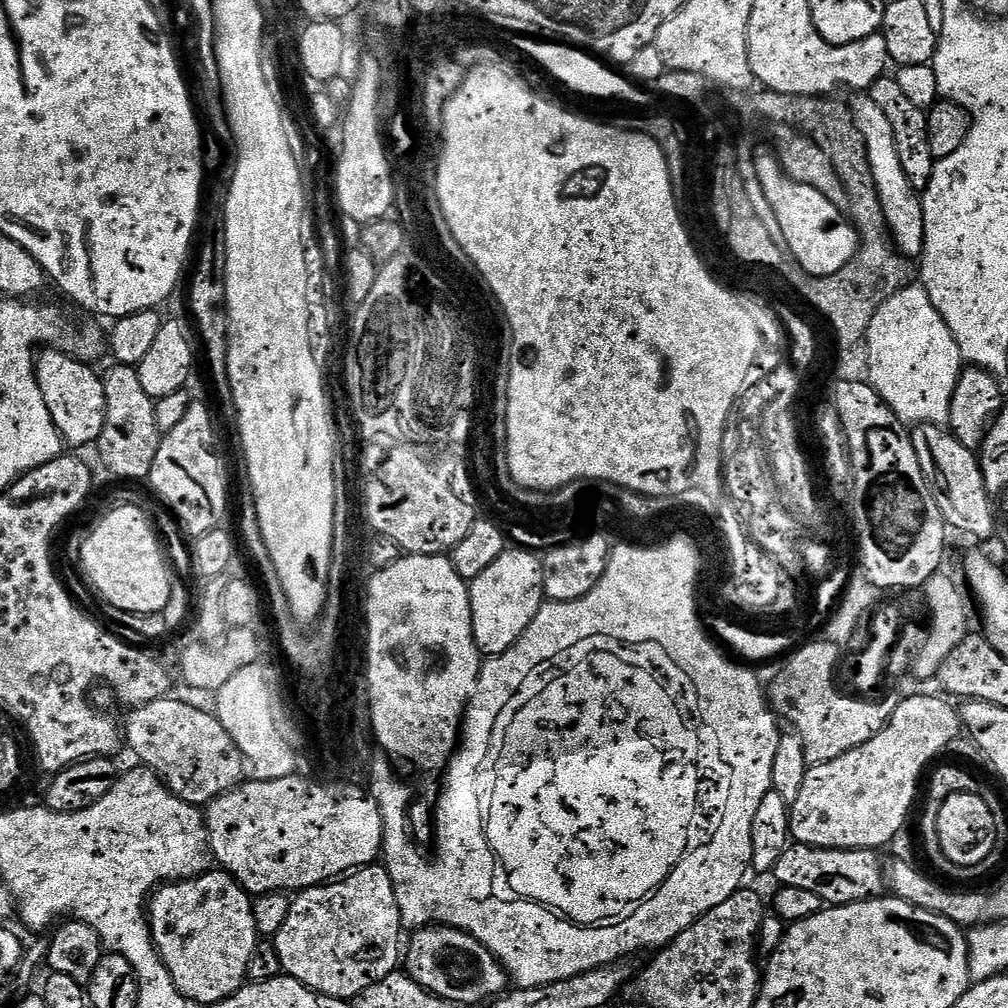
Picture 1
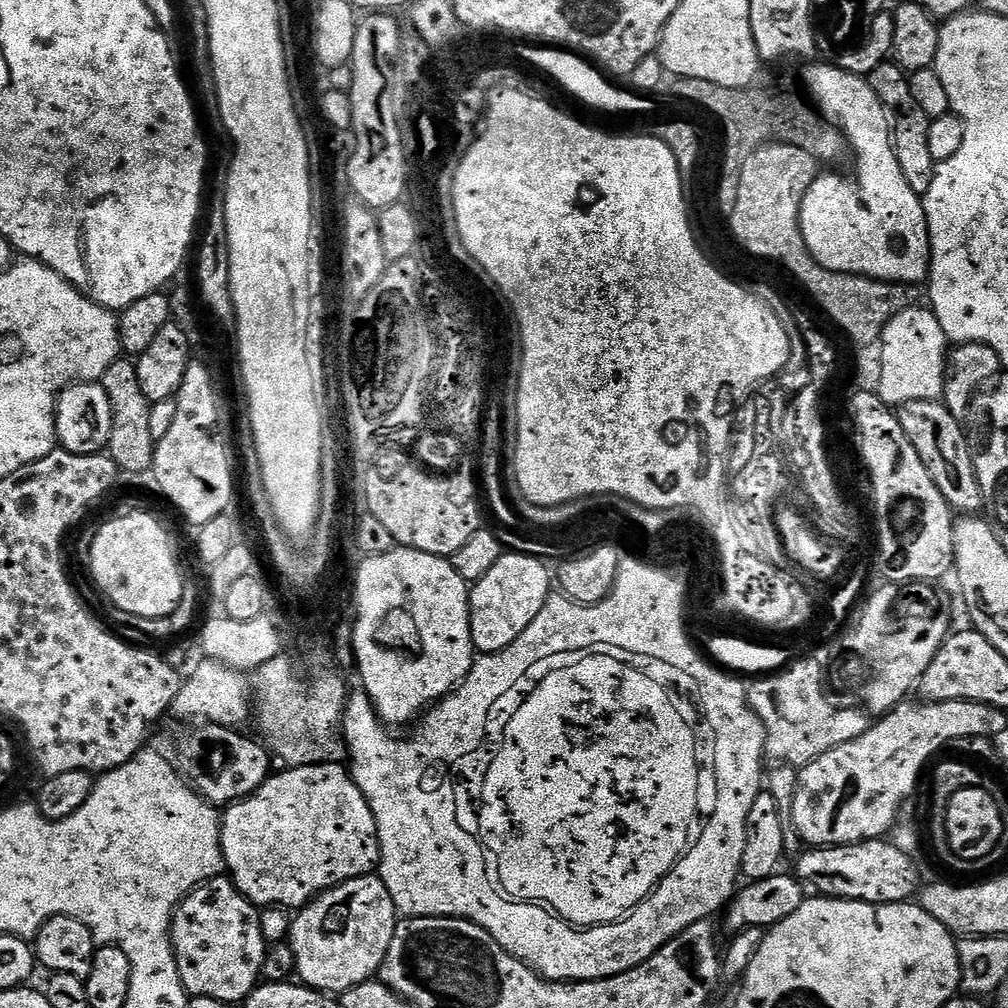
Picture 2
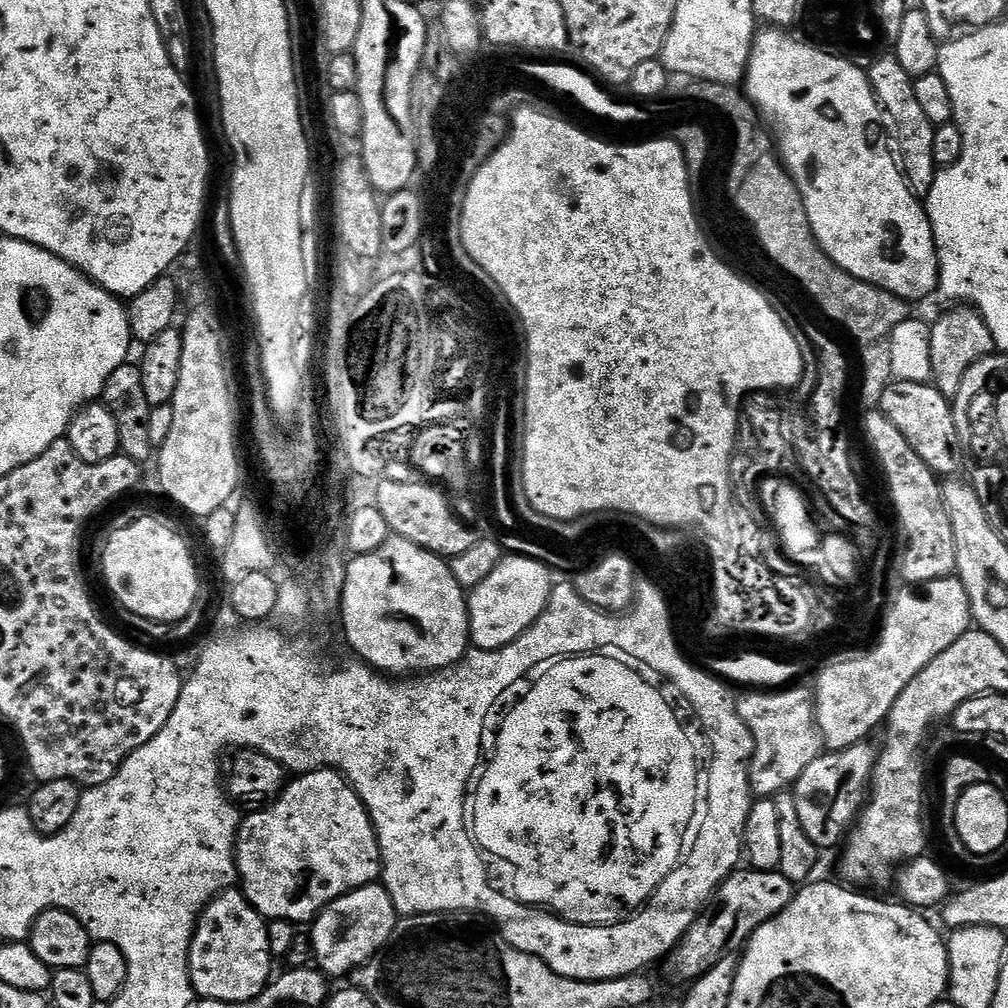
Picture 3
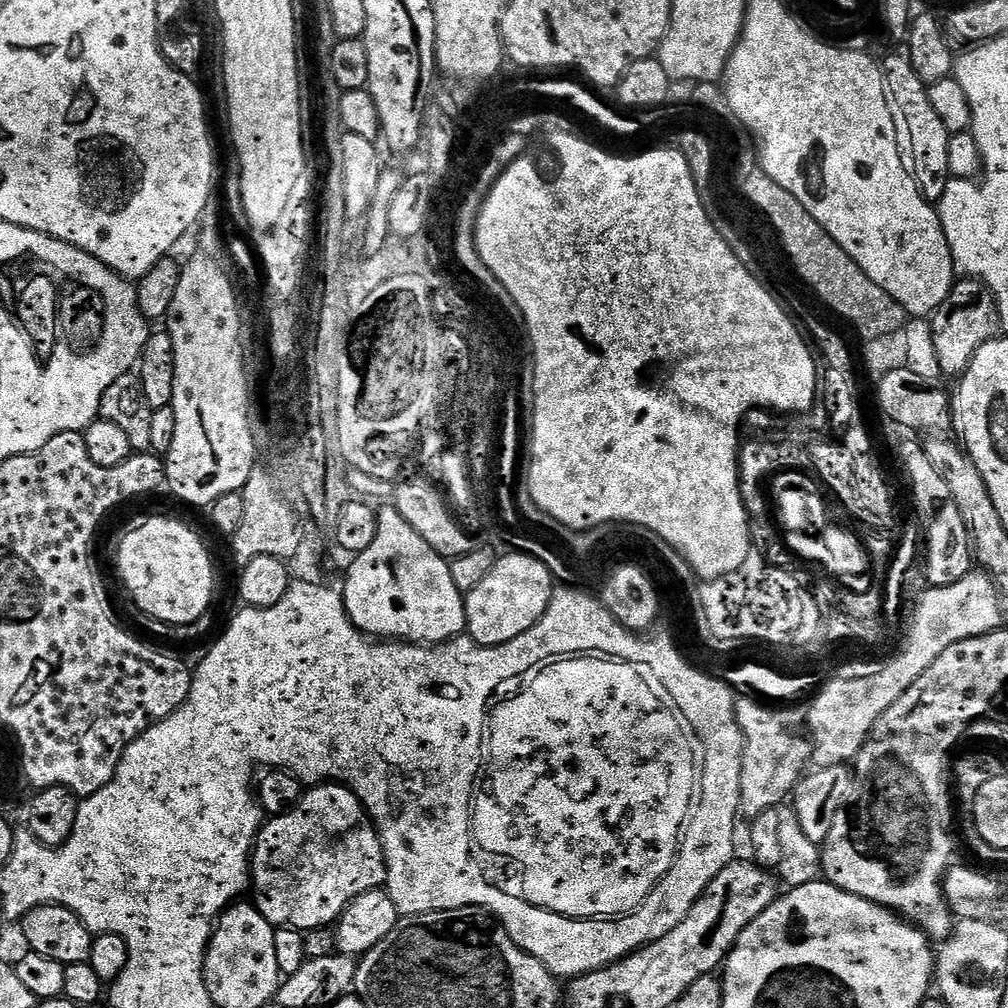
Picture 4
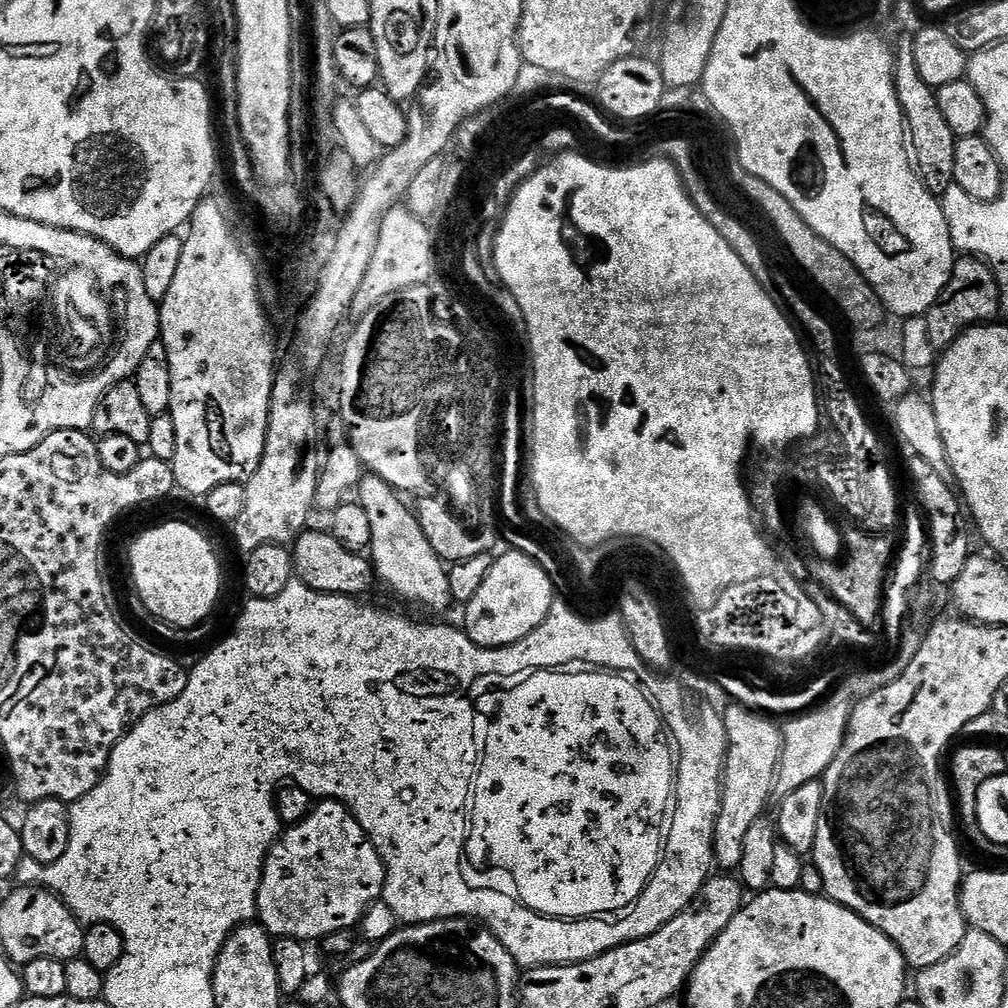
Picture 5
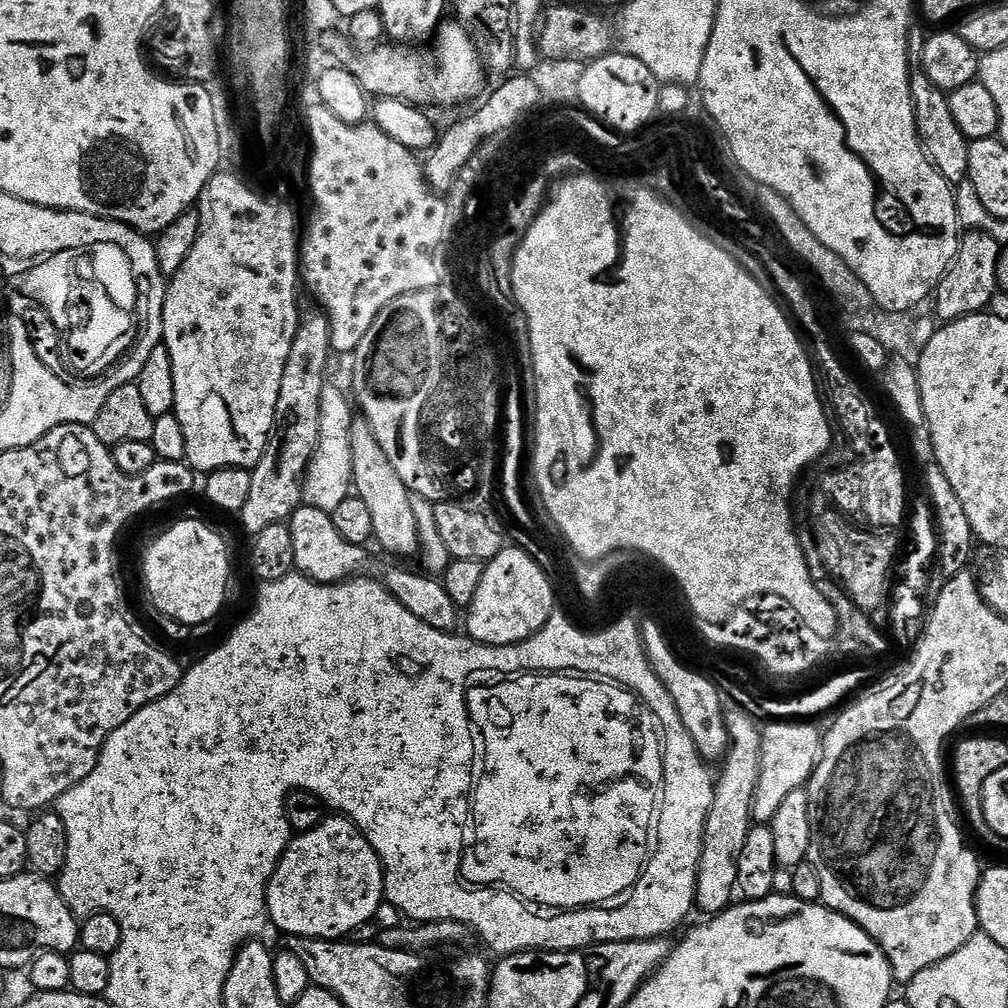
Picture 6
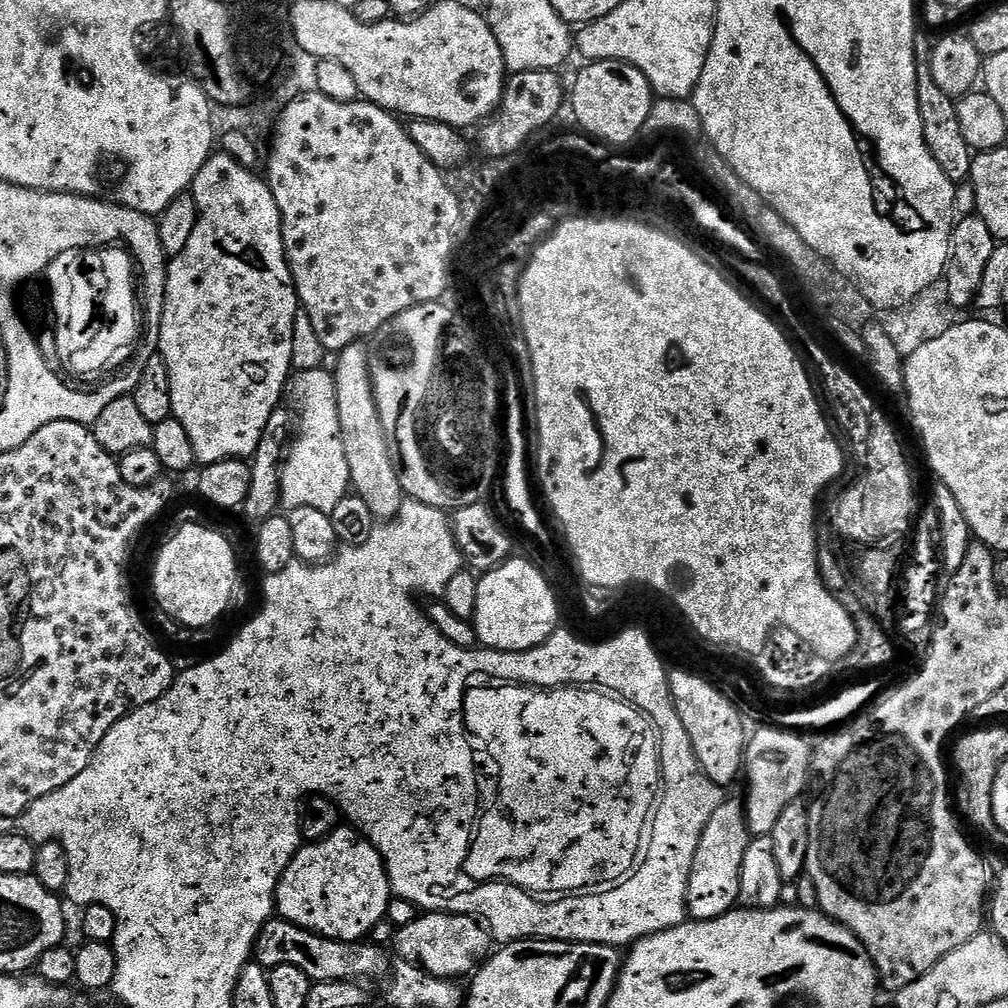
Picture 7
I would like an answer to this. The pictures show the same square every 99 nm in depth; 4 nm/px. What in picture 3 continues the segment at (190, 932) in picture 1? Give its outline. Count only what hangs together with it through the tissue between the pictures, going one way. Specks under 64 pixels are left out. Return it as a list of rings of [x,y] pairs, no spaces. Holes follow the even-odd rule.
[[[233,886],[218,893],[201,912],[188,951],[193,993],[200,1000],[250,1002],[262,994],[273,979],[272,963],[274,957],[265,917],[244,897],[239,887]]]

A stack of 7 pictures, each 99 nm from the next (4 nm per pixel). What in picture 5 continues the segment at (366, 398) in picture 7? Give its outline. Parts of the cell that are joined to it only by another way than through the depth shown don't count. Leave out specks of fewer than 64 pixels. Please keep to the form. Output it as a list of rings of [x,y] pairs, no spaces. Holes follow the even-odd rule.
[[[364,474],[358,485],[358,503],[370,518],[370,561],[375,569],[375,579],[385,584],[396,596],[421,604],[432,612],[440,612],[447,604],[453,603],[445,561],[430,546],[415,511],[402,505],[398,492],[385,480],[371,474]]]

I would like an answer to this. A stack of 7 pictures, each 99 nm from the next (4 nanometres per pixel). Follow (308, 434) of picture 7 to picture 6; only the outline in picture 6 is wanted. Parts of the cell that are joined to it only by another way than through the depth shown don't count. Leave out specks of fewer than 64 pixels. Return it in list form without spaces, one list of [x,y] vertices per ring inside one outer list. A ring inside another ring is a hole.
[[[332,382],[325,383],[322,390],[322,398],[319,410],[319,442],[316,452],[305,472],[305,482],[302,486],[303,501],[312,507],[322,511],[333,512],[333,510],[349,497],[352,487],[352,444],[351,428],[354,423],[354,410],[347,395]]]

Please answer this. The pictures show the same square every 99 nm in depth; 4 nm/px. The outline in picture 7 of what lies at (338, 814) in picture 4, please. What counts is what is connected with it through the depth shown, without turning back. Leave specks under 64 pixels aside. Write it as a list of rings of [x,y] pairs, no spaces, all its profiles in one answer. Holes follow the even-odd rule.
[[[341,826],[326,838],[305,843],[294,854],[276,887],[276,907],[279,919],[288,920],[299,928],[317,932],[331,940],[360,942],[368,938],[379,920],[388,914],[388,904],[394,897],[388,881],[388,867],[378,850],[365,840],[355,827]]]

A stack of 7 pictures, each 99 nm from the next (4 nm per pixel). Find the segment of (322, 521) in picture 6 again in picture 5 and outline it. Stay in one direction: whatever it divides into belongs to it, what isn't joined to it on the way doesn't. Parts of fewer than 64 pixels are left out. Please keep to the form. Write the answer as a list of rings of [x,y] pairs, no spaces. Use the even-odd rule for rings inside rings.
[[[305,529],[295,537],[294,544],[296,546],[293,545],[292,553],[295,575],[314,591],[358,598],[376,586],[375,569],[371,561],[361,553],[348,550],[329,531]]]

